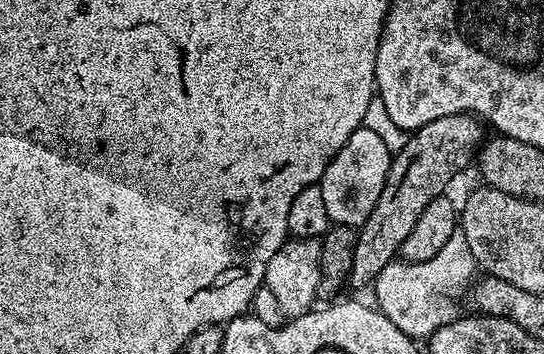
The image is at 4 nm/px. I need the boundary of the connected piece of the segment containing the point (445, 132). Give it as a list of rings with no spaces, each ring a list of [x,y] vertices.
[[[454,114],[453,116],[441,116],[441,120],[433,120],[425,124],[420,130],[414,131],[408,137],[405,148],[401,148],[391,159],[391,171],[385,180],[385,188],[381,192],[381,200],[369,212],[369,220],[358,227],[357,244],[353,248],[353,268],[349,279],[350,285],[370,287],[375,278],[389,265],[396,261],[397,255],[402,251],[405,236],[413,232],[413,224],[421,216],[427,205],[435,198],[446,195],[447,185],[466,168],[472,165],[477,151],[485,141],[485,126],[474,114]]]

